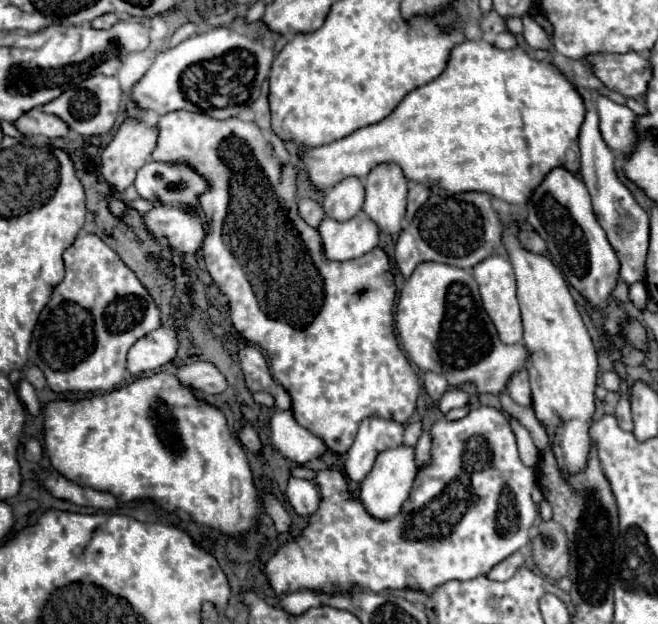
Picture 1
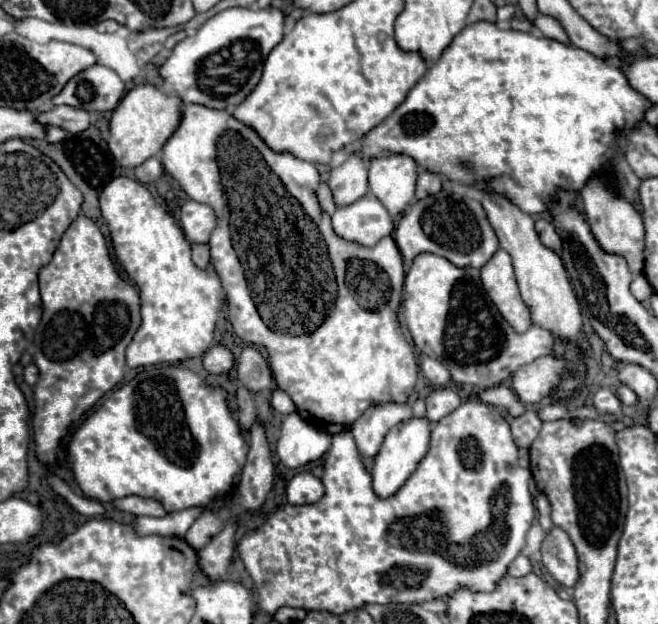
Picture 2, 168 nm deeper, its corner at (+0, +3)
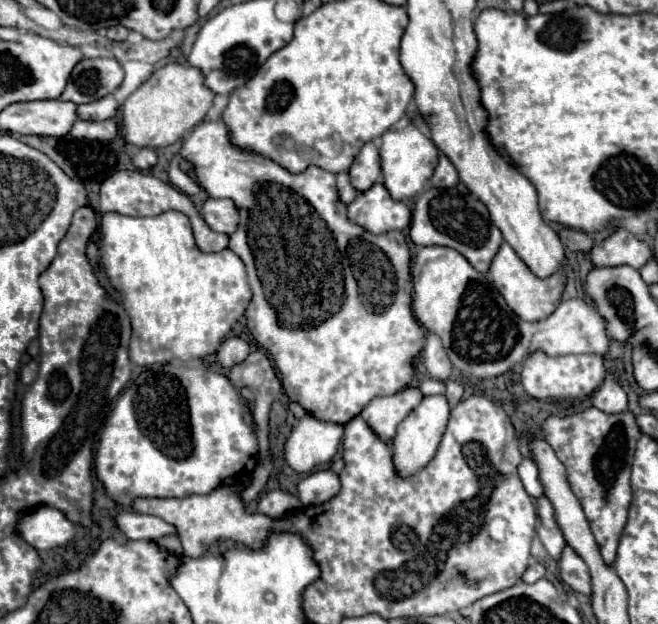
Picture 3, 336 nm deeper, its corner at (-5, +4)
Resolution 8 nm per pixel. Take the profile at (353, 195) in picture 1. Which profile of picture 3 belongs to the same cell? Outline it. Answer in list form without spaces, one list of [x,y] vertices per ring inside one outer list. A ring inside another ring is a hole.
[[[368,142],[368,144],[364,144],[364,148],[360,150],[360,154],[356,156],[356,160],[350,168],[350,180],[358,192],[364,192],[374,182],[380,180],[380,174],[382,174],[382,170],[380,170],[378,148],[374,142]]]

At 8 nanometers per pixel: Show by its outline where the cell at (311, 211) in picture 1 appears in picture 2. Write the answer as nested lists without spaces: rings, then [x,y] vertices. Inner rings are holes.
[[[323,183],[323,185],[319,187],[317,199],[319,199],[319,205],[321,205],[321,209],[323,209],[325,213],[331,215],[331,213],[337,209],[335,203],[333,203],[333,197],[331,197],[331,191],[329,191],[329,185],[327,185],[327,183]]]

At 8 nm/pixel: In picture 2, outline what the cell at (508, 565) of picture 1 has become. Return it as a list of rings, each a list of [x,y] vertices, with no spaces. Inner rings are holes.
[[[525,555],[515,557],[515,561],[511,561],[511,565],[509,565],[509,569],[507,569],[507,573],[513,575],[513,577],[523,577],[523,575],[527,575],[529,571],[531,571],[531,563],[529,563],[529,559],[527,559]]]

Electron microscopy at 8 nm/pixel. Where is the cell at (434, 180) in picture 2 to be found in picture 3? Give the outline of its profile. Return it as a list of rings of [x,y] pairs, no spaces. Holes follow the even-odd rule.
[[[440,154],[440,164],[434,170],[434,176],[430,178],[430,184],[436,188],[452,188],[458,184],[458,170],[448,160],[448,156]]]

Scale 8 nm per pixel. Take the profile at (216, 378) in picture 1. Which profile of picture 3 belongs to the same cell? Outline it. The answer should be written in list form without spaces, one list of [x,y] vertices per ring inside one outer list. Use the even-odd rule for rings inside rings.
[[[232,336],[232,338],[226,338],[226,340],[220,344],[216,356],[218,356],[218,364],[220,364],[222,368],[232,368],[232,366],[244,362],[248,354],[250,354],[248,342],[244,342],[244,340],[238,338],[238,336]]]

